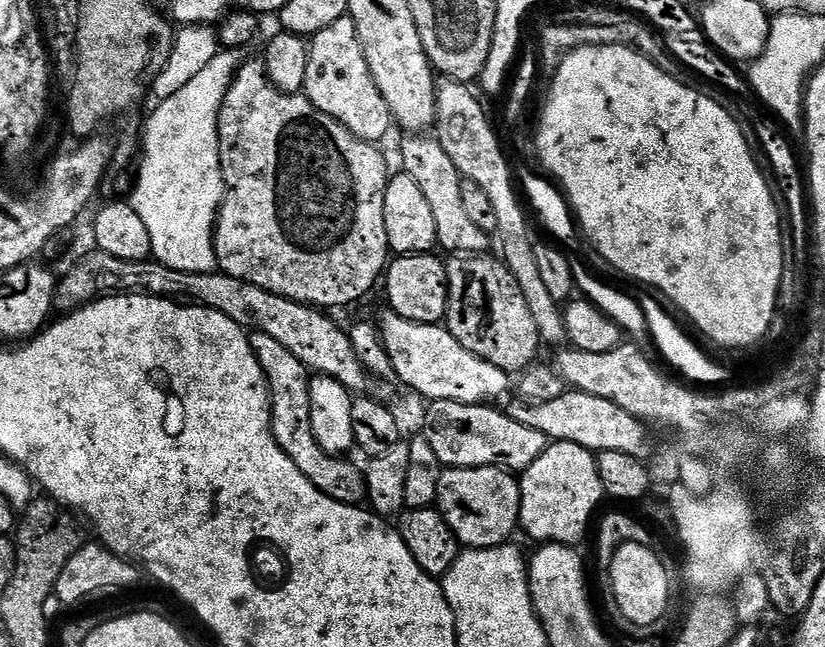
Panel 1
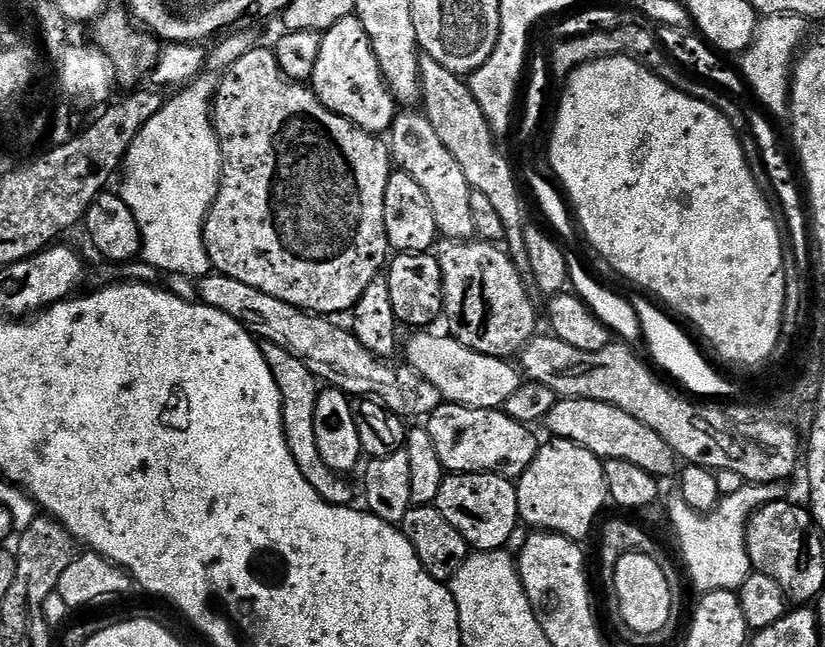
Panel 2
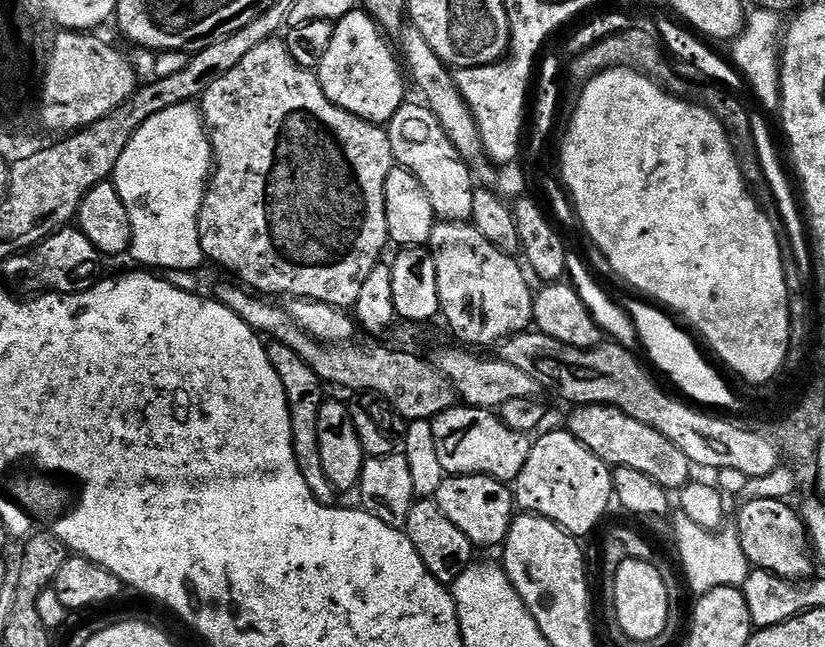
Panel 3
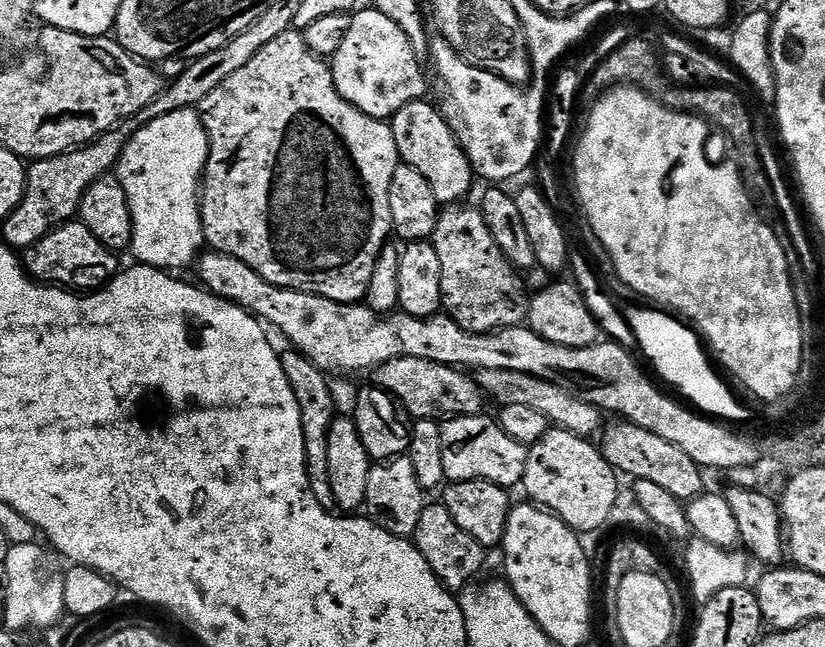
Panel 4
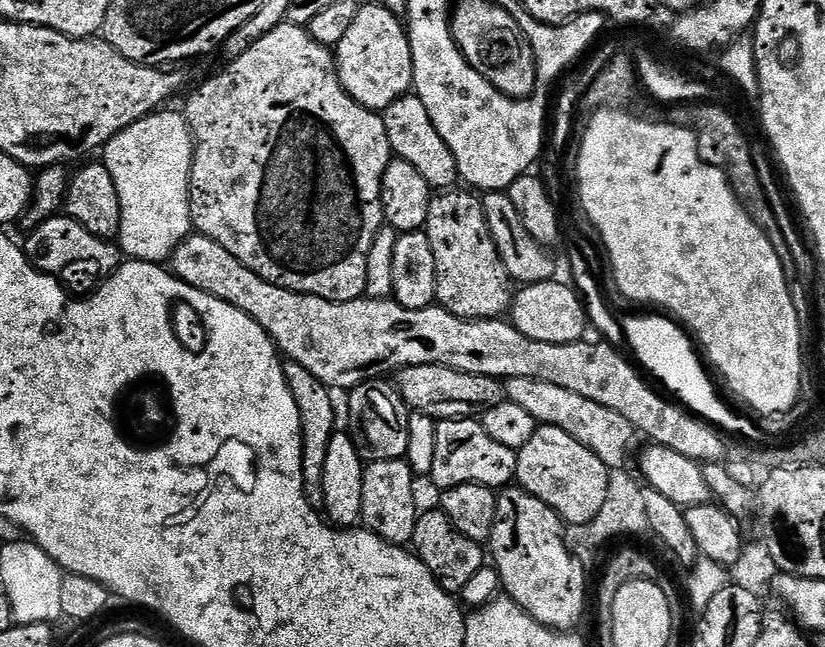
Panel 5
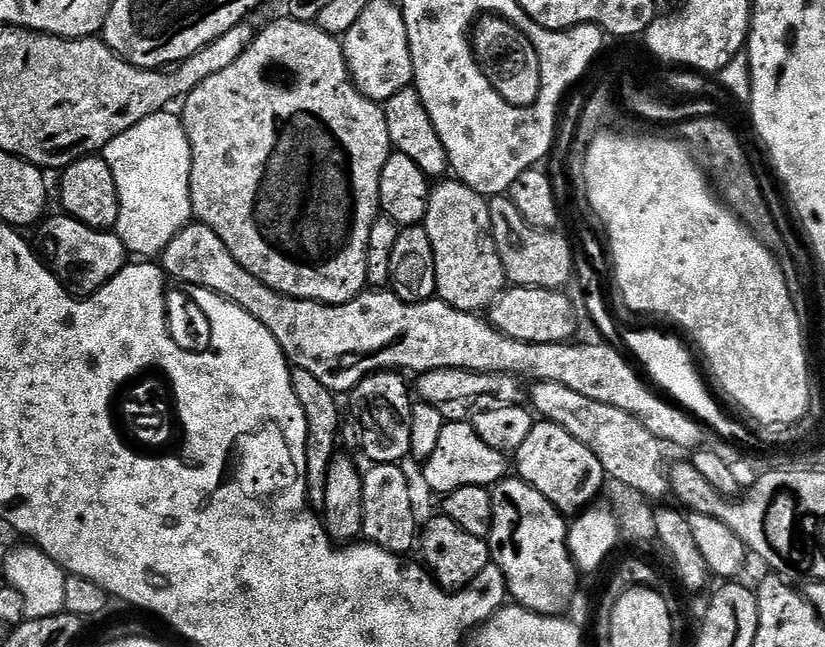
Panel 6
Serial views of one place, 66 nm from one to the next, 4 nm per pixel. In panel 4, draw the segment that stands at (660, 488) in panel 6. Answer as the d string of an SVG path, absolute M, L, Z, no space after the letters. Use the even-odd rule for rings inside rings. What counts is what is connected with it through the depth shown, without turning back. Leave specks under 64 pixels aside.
M486 370L477 371L474 380L485 397L492 396L496 406L527 406L529 410L538 410L538 414L548 419L549 425L563 428L565 432L572 432L575 436L593 437L593 433L597 433L601 427L602 414L598 408L573 396L564 388L534 378L530 374L518 374L518 370Z

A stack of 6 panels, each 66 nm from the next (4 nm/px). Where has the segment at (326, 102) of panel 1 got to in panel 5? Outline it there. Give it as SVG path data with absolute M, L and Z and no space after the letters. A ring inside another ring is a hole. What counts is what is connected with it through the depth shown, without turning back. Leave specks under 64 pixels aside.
M365 3L342 40L334 47L336 73L349 98L374 113L383 113L412 88L412 51L405 25L382 5Z

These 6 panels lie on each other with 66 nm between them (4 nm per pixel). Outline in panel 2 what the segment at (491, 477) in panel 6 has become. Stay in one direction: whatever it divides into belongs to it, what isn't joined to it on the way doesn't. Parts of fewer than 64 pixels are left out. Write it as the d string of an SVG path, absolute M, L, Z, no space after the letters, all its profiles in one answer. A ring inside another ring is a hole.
M442 402L438 410L427 417L426 427L430 438L434 438L434 450L438 450L438 458L448 474L494 472L518 478L536 457L538 439L532 433L535 431L495 408L467 408Z

